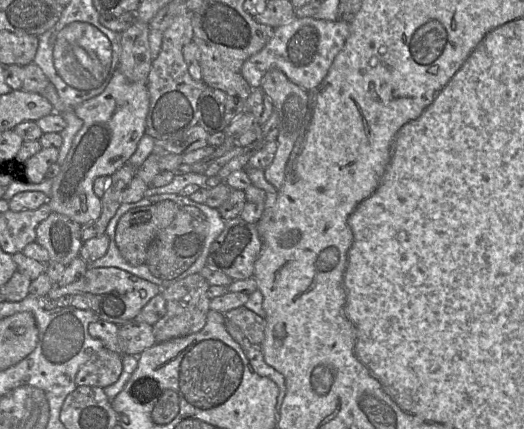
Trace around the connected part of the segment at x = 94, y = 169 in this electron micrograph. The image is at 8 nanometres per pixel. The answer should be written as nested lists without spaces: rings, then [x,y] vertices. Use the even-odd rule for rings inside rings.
[[[119,69],[115,71],[101,94],[75,107],[74,112],[82,120],[83,124],[72,142],[59,174],[53,180],[49,197],[49,205],[53,212],[65,215],[80,225],[89,224],[100,217],[102,210],[101,200],[94,192],[94,181],[100,176],[112,176],[129,162],[137,149],[138,143],[145,134],[148,110],[149,92],[147,85],[130,82]]]

